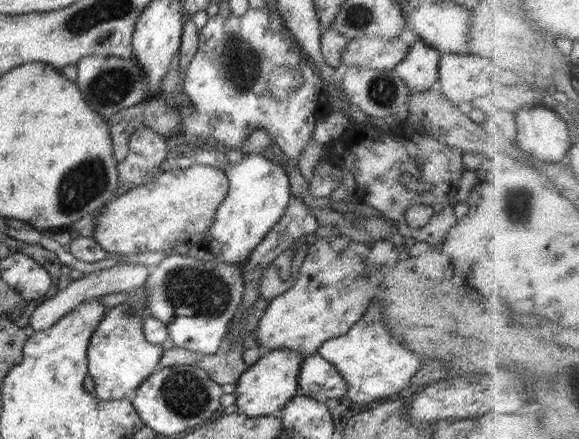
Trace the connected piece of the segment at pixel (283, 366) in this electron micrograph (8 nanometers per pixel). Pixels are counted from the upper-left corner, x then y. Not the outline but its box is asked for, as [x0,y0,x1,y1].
[234,348,304,418]

